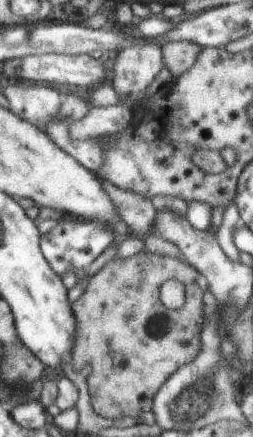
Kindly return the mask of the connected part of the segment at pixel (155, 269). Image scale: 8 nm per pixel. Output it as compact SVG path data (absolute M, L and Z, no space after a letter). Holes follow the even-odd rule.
M141 250L133 256L114 256L90 276L82 294L72 302L76 319L76 349L72 349L72 369L80 374L80 384L86 385L90 407L104 418L144 417L155 407L157 390L177 368L194 360L200 349L198 333L202 321L204 290L202 275L185 259L148 253ZM176 280L184 285L186 299L179 310L166 309L159 300L159 287L164 281Z

